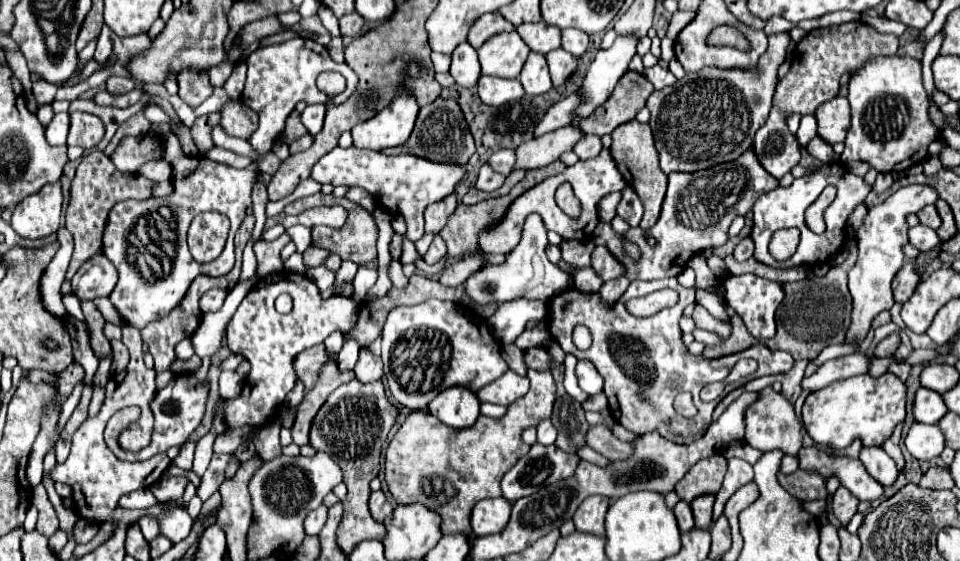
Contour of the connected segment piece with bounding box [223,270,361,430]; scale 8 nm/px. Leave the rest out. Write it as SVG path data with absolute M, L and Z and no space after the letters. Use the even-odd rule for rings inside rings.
M281 270L269 274L257 282L257 286L245 296L227 324L227 346L231 352L241 354L249 364L251 372L243 382L239 396L223 402L223 420L227 430L237 428L257 428L269 424L277 416L277 408L283 404L287 392L295 386L295 356L319 342L323 342L331 332L339 330L341 334L351 332L357 324L361 304L345 296L330 297L321 300L319 288L303 274ZM287 292L293 296L293 310L289 314L279 314L273 306L275 298Z

